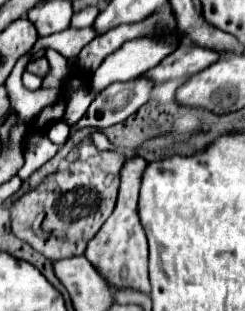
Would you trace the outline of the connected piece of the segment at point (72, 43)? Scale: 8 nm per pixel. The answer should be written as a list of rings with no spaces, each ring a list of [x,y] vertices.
[[[68,27],[62,33],[52,33],[50,37],[40,37],[38,45],[40,45],[40,49],[50,47],[50,49],[58,51],[62,57],[70,59],[70,57],[76,57],[80,53],[80,49],[84,45],[88,45],[94,37],[96,37],[94,27],[88,27],[88,29],[72,29],[72,27]]]

